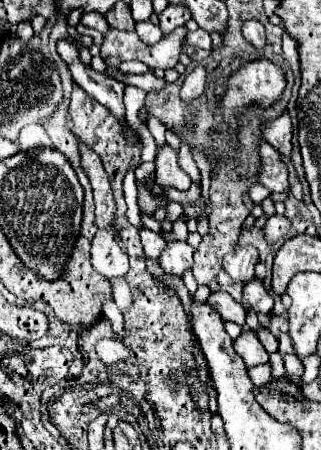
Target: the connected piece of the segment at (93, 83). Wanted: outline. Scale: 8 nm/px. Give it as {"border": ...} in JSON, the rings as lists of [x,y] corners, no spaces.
{"border":[[[59,42],[57,52],[65,62],[69,64],[69,70],[73,72],[73,80],[101,106],[105,106],[117,120],[125,122],[125,106],[123,106],[123,92],[127,88],[125,82],[113,80],[105,74],[91,72],[93,68],[83,66],[79,60],[79,54],[71,42]]]}

